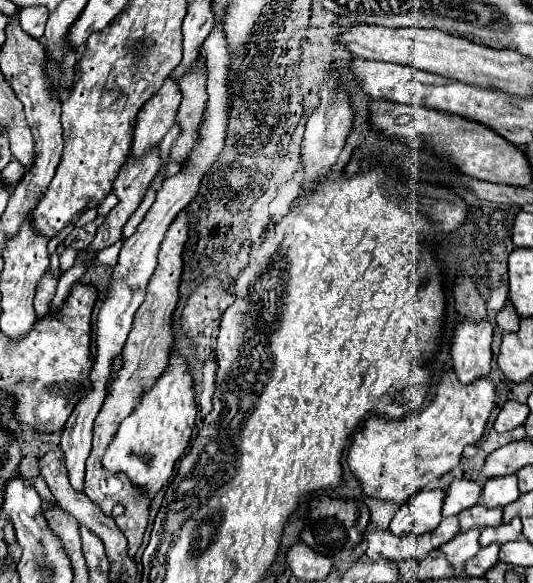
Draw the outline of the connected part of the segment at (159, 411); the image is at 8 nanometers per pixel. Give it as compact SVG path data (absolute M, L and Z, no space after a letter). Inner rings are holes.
M171 351L169 365L153 387L145 389L137 407L119 423L113 441L109 443L102 464L112 473L123 472L129 475L139 487L145 487L149 497L155 497L157 491L173 475L175 461L189 447L189 439L195 427L197 403L193 389L193 375L183 355ZM143 455L151 455L151 463L143 463Z

